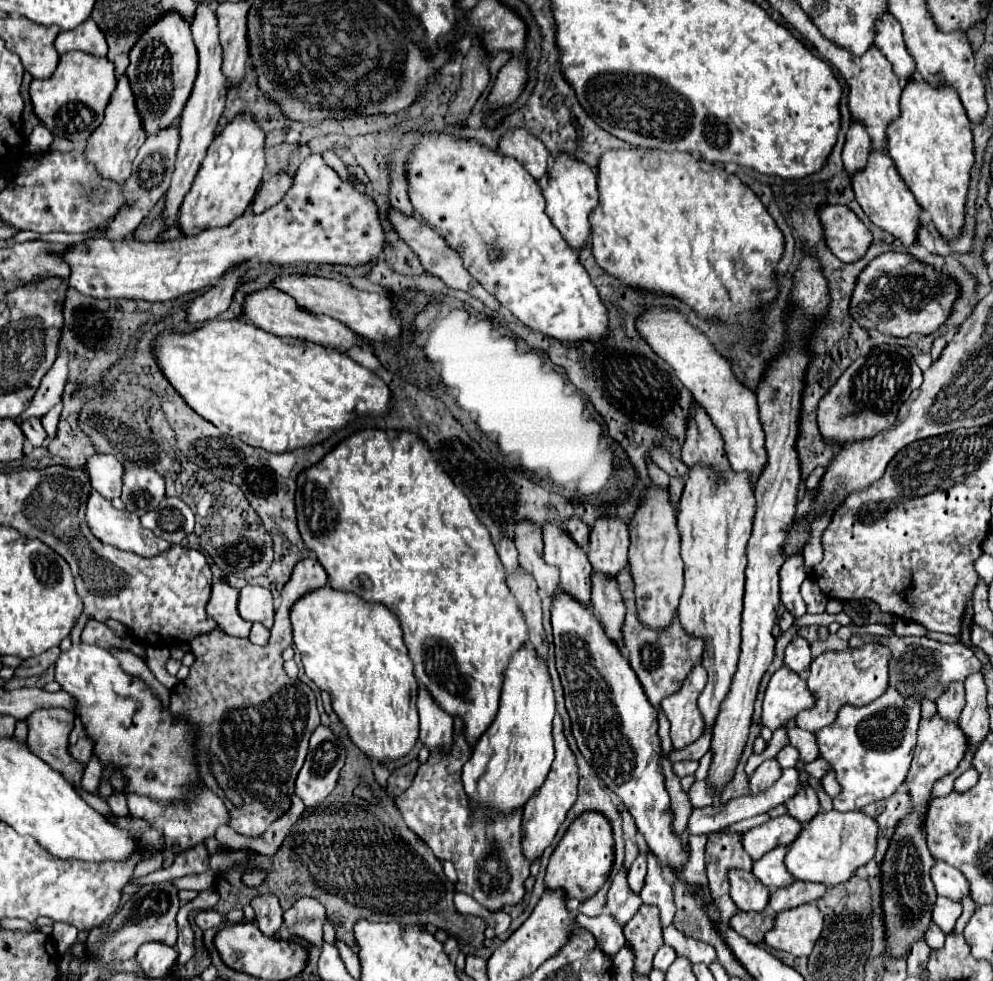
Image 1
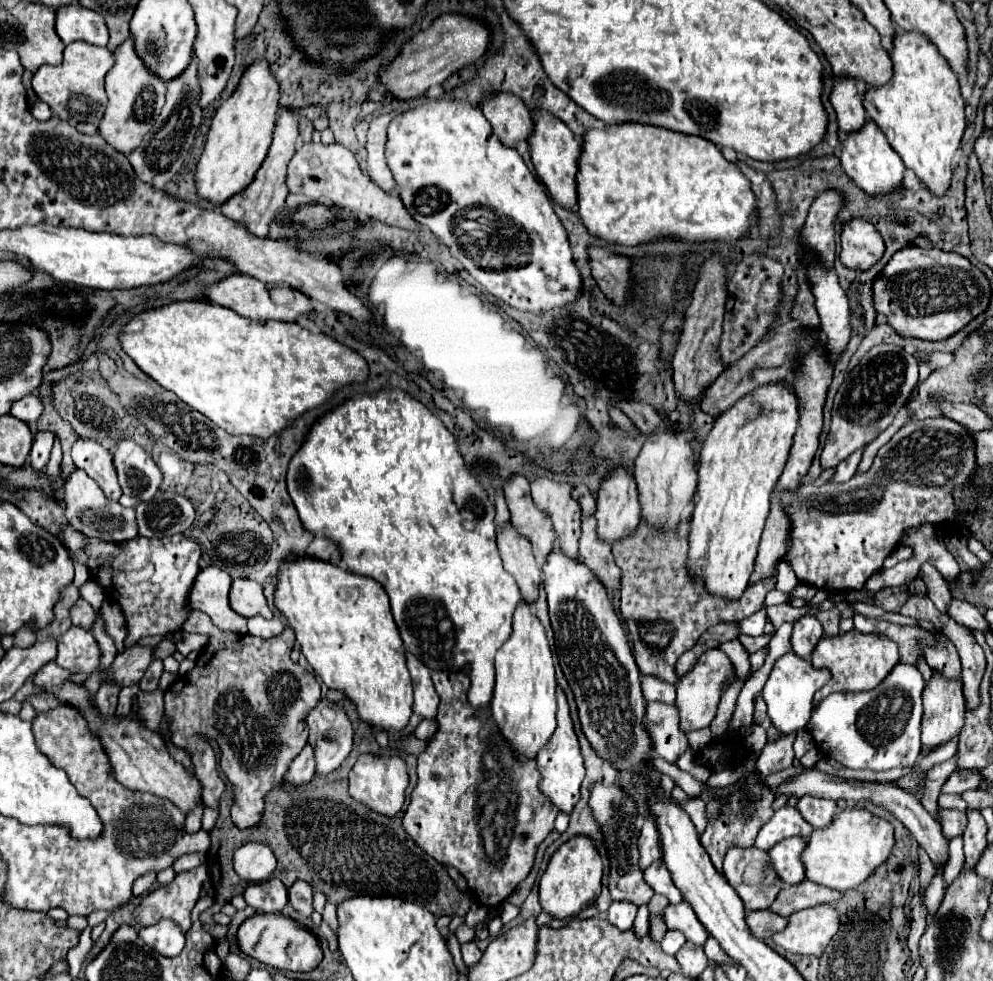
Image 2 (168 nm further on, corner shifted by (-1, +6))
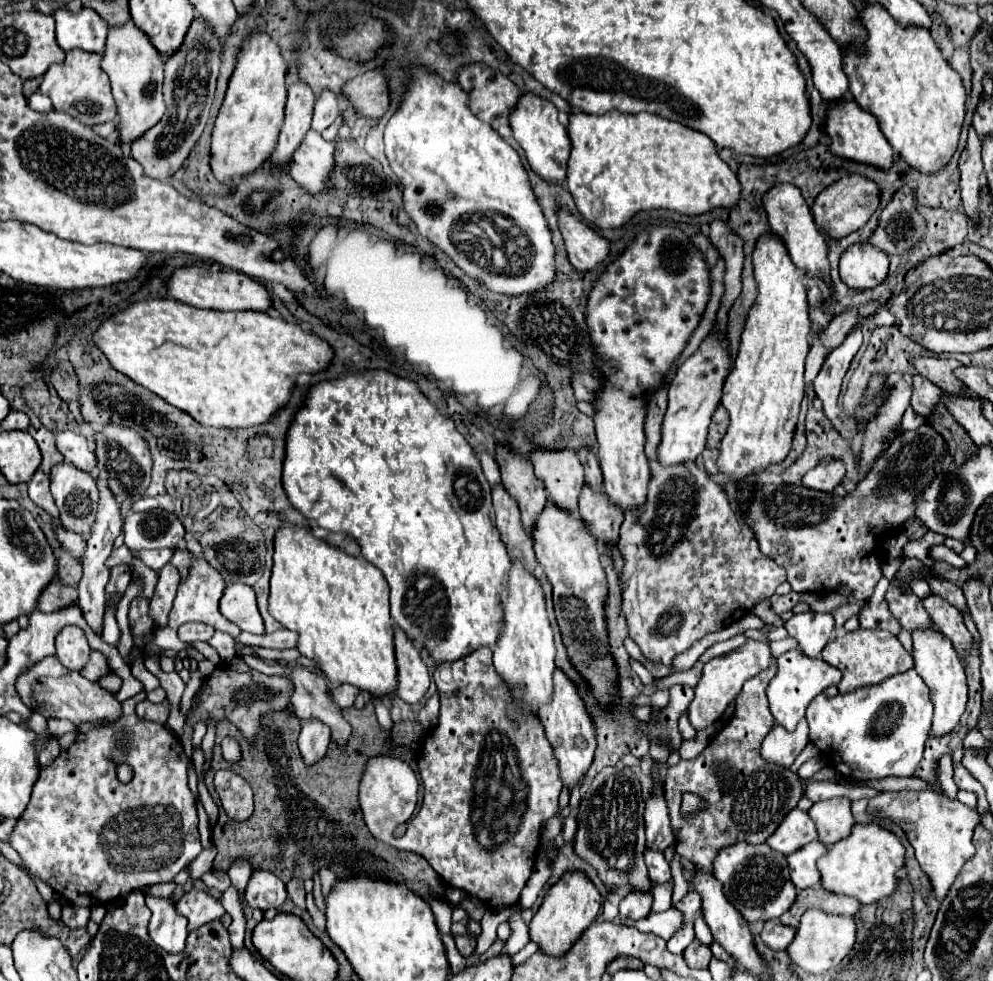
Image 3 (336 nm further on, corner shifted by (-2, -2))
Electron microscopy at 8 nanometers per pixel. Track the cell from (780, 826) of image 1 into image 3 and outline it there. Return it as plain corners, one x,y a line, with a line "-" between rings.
794,808
780,822
780,828
776,828
776,832
766,840
766,844
770,848
782,852
784,856
788,856
816,838
818,838
818,834
816,834
816,828
814,828
814,822
810,820
810,816
806,812

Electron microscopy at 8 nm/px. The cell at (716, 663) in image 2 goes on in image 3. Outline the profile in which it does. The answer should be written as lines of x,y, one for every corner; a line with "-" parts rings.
748,640
738,650
730,652
726,656
712,658
710,662
706,662
704,664
704,670
702,670
702,676
700,676
700,682
694,688
696,690
696,696
690,702
688,710
686,710
688,720
694,726
694,730
704,730
704,728
712,726
724,714
724,710
728,708
728,704
736,698
736,694
740,692
742,684
748,678
752,678
758,672
762,672
764,668
768,668
772,662
774,662
774,658
770,654
768,642
756,642
756,640

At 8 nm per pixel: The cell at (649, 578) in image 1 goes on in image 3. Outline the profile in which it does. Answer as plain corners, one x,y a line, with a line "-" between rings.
708,334
696,354
692,354
680,368
668,390
668,410
662,422
662,440
656,450
656,460
668,466
684,466
686,462
696,462
706,448
706,434
710,418
720,404
720,392
728,374
728,352
726,340
718,340

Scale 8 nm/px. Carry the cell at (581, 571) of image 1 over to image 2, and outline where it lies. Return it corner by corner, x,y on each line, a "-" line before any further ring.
535,478
531,482
531,494
535,504
541,510
547,510
553,520
553,530
557,536
557,544
567,556
579,558
577,542
581,536
579,502
571,496
573,486
567,482
555,482
549,478

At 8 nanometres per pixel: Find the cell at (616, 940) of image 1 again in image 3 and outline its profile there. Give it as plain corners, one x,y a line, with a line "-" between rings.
648,892
648,896
636,896
636,894
628,894
624,900
620,900
620,920
640,920
644,916
648,916
652,906
652,894

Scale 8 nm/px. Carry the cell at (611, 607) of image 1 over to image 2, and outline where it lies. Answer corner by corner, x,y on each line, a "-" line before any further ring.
581,516
581,538
579,538
579,556
583,558
583,564
591,568
591,572
603,582
607,590
619,590
619,578
621,570
617,568
611,544
603,544
595,536
595,516

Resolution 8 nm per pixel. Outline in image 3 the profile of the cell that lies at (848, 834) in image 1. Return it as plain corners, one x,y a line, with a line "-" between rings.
874,822
854,824
852,832
846,838
832,844
828,852
818,860
822,886
830,892
852,896
860,900
860,904
872,904
880,898
890,896
898,884
896,874
902,866
904,866
904,846
900,838

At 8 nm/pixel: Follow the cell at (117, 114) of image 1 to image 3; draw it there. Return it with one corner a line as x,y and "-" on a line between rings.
128,22
126,26
108,30
102,70
110,76
112,94
116,100
116,110
120,118
118,120
118,142
132,144
144,132
156,126
160,122
160,116
164,114
164,98
162,98
164,60
160,60
160,54
156,52
148,36
144,36
140,28

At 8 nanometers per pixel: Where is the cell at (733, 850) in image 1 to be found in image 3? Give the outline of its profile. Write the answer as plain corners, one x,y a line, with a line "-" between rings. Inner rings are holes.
770,666
748,680
748,684
744,684
736,696
736,712
722,732
704,748
698,758
690,762
678,762
666,772
664,796
672,828
678,830
676,850
684,860
696,864
698,868
712,870
718,852
736,842
764,842
802,798
802,780
798,774
776,768
774,764
764,764
760,758
760,744
774,726
766,702
766,686
774,674
776,668
-
686,790
706,800
706,808
684,816
680,806
682,792

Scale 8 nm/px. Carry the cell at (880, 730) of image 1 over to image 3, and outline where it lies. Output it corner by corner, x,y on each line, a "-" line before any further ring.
908,670
904,674
896,674
884,680
884,684
874,684
872,688
860,688
848,694
838,694
834,698
826,698
824,694
820,694
816,696
816,700
810,702
806,710
806,720
810,726
810,742
818,746
824,764
836,768
840,774
846,774
854,780
914,776
914,770
922,760
924,744
930,734
932,702
924,680
918,676
916,670

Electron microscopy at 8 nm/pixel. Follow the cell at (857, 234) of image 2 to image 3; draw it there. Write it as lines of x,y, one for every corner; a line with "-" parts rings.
852,244
840,258
840,278
852,288
874,288
888,274
888,256
872,244

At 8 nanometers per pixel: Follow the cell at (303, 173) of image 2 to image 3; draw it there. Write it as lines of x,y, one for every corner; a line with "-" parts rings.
310,130
302,140
300,148
296,150
290,176
296,180
304,192
316,196
330,190
332,174
336,168
334,158
334,144
326,142
318,132

